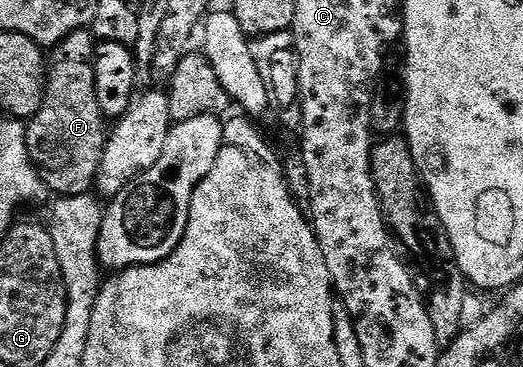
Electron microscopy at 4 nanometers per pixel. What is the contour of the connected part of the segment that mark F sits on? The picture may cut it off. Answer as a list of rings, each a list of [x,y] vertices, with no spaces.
[[[90,30],[75,31],[50,52],[47,69],[47,94],[43,96],[41,109],[26,124],[27,148],[36,171],[43,179],[48,192],[56,196],[85,195],[94,188],[97,169],[101,165],[105,146],[105,120],[97,105],[95,92],[95,48],[97,40]]]

